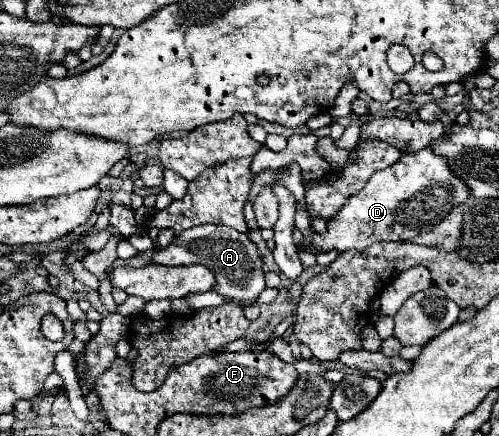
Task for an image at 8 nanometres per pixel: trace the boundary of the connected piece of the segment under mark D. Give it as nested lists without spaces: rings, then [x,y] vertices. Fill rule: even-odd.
[[[421,149],[415,155],[403,155],[397,163],[393,163],[391,167],[377,171],[371,175],[371,179],[367,181],[367,185],[353,197],[347,199],[347,203],[341,207],[341,211],[329,221],[327,225],[327,233],[319,235],[315,233],[311,239],[313,251],[331,251],[337,249],[339,253],[355,249],[355,251],[363,251],[369,245],[373,245],[375,241],[409,241],[421,233],[431,231],[441,219],[445,219],[453,207],[465,203],[471,197],[469,185],[455,175],[455,171],[449,167],[447,157],[443,155],[435,155],[433,149]]]

